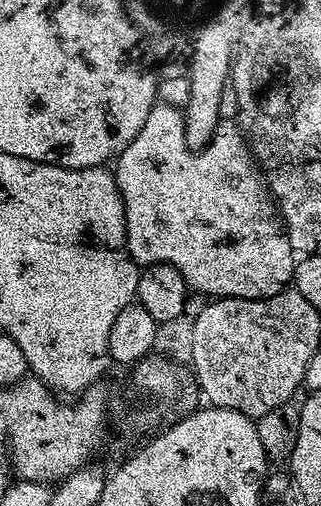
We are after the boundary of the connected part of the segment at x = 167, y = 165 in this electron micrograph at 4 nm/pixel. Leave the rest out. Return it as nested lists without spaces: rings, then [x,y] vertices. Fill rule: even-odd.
[[[156,103],[152,107],[152,111],[148,111],[148,119],[144,119],[144,127],[140,127],[140,135],[136,135],[136,139],[132,139],[132,143],[128,143],[128,147],[124,147],[124,151],[119,153],[116,158],[116,164],[113,166],[112,172],[114,174],[114,182],[118,184],[118,190],[122,196],[122,202],[124,203],[124,215],[126,216],[126,251],[139,267],[145,267],[148,265],[171,265],[176,267],[180,271],[180,275],[184,275],[187,286],[191,290],[194,289],[198,293],[207,293],[205,296],[210,299],[217,299],[220,297],[243,297],[244,299],[264,299],[265,297],[271,297],[277,293],[281,293],[283,289],[287,288],[293,282],[294,279],[294,267],[296,264],[296,254],[292,243],[290,242],[290,234],[279,214],[278,206],[273,197],[270,196],[270,187],[266,184],[266,179],[262,175],[262,170],[258,168],[258,162],[254,160],[254,154],[251,153],[249,144],[246,139],[245,133],[238,128],[237,124],[222,123],[216,129],[211,141],[207,143],[202,149],[197,151],[190,149],[188,143],[185,141],[185,119],[183,117],[183,110],[176,105],[164,105]]]

